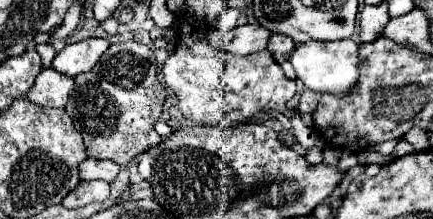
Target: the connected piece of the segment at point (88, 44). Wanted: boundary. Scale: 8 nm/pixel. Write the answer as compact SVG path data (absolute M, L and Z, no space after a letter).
M87 38L75 44L67 44L53 60L53 68L67 76L77 76L81 72L89 72L101 54L109 48L105 38Z

